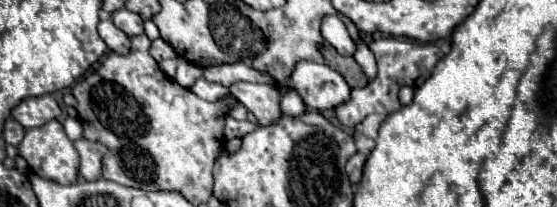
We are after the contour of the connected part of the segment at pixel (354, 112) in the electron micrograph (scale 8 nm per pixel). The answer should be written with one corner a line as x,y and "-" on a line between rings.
384,37
384,39
376,39
372,41
370,45
370,51
374,53
376,57
376,63
378,63
378,77
362,87
362,89
352,89
352,97
350,101
342,103
338,109
336,109
336,117
342,125
346,127
356,127
366,115
370,113
384,113
384,115
390,115
394,111
400,109
400,101
398,101
398,89
402,85
408,85
408,87
420,87
432,73
434,65
444,57
442,51
432,45
432,43
416,43
416,41
408,41
408,39
398,39
398,37

